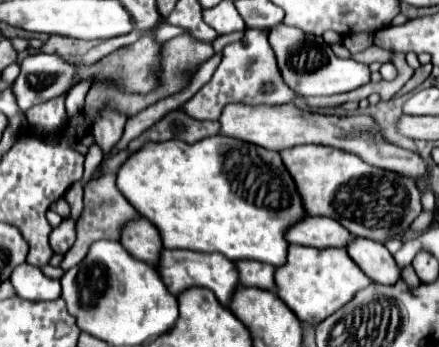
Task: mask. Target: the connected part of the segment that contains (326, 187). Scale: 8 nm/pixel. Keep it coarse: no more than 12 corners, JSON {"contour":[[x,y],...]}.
{"contour":[[326,145],[280,151],[306,213],[384,241],[422,211],[414,179]]}

